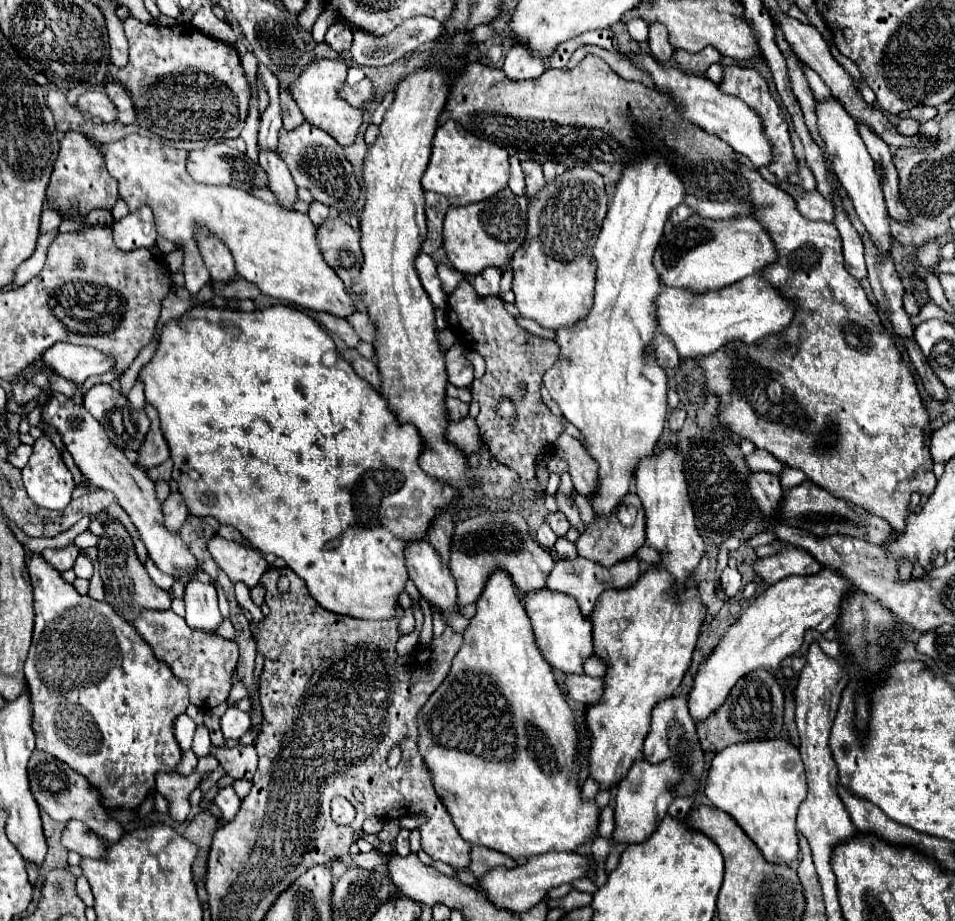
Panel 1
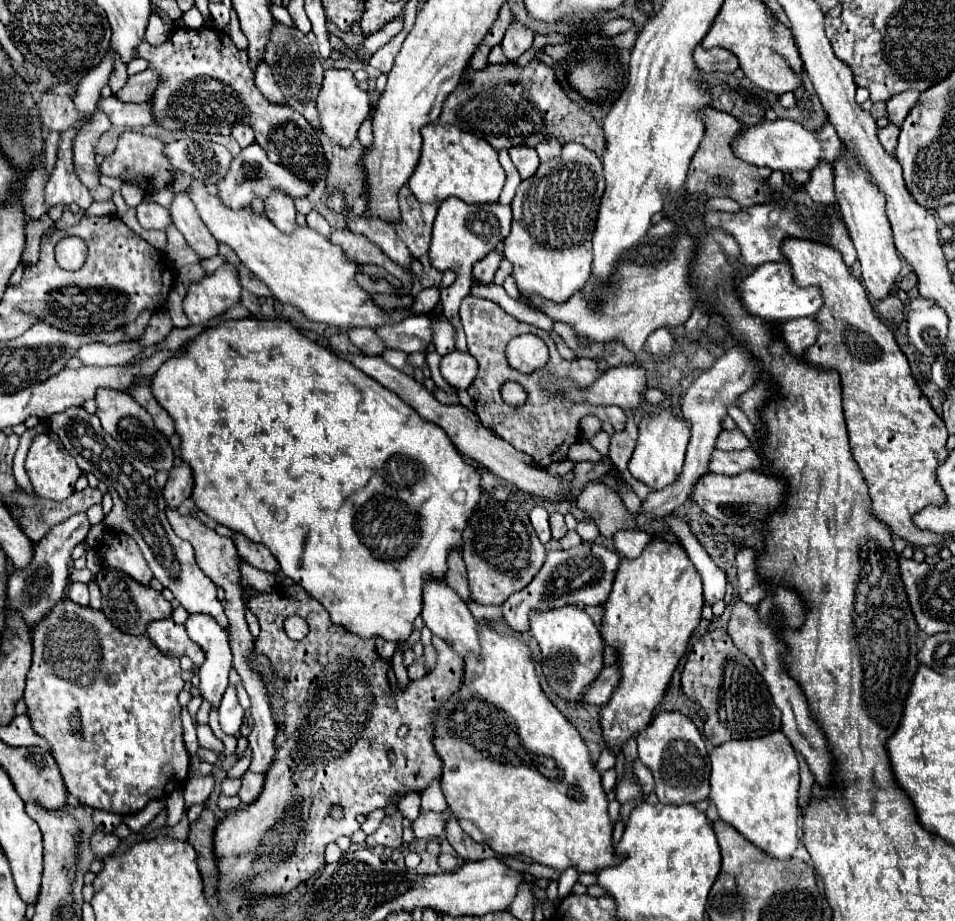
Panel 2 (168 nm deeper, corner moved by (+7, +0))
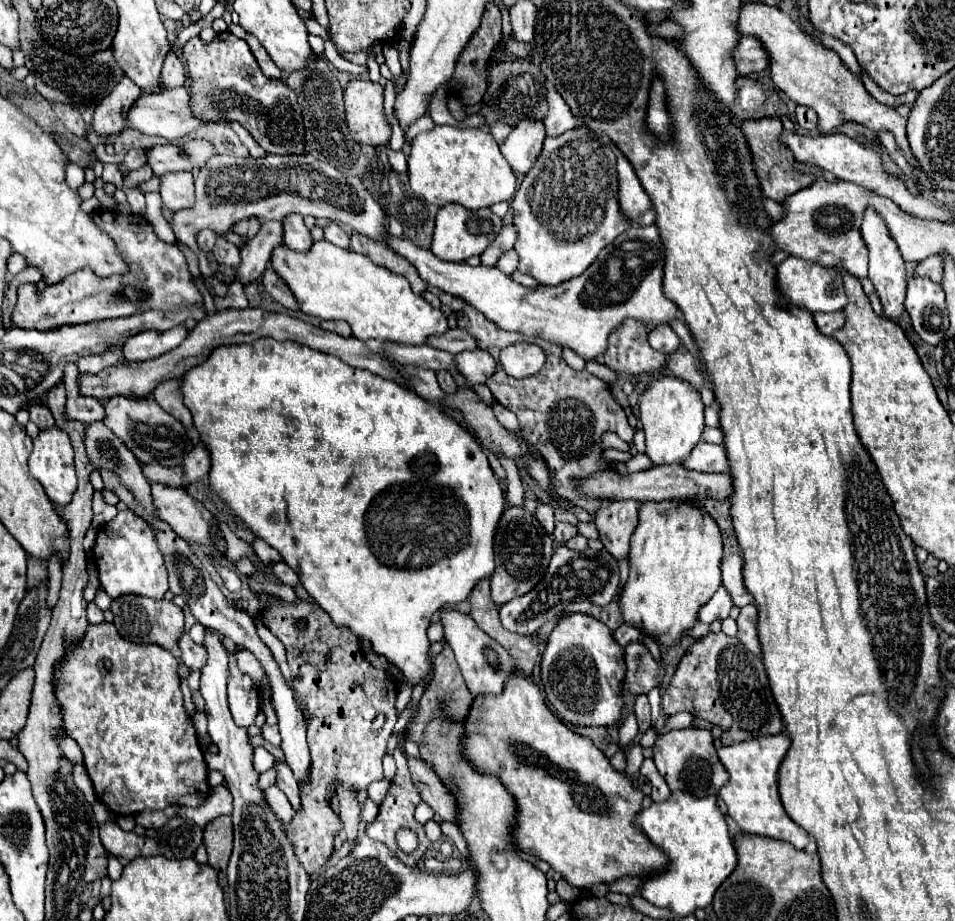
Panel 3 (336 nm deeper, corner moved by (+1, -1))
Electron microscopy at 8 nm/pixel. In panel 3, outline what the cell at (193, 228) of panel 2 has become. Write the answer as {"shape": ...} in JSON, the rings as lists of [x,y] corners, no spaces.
{"shape":[[[170,172],[160,176],[160,196],[168,210],[178,212],[184,208],[192,208],[194,198],[194,180],[190,172]]]}

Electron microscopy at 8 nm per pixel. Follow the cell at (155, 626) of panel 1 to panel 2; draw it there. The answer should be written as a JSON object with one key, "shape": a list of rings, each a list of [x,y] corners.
{"shape":[[[172,619],[154,621],[148,627],[148,637],[166,655],[174,655],[174,657],[186,655],[186,657],[192,659],[194,667],[200,667],[202,665],[202,659],[204,659],[202,649],[190,641],[184,625],[178,625]]]}

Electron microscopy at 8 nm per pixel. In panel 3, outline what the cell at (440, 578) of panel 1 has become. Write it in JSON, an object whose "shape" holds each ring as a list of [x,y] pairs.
{"shape":[[[444,606],[442,614],[440,614],[440,622],[444,628],[444,638],[450,644],[450,648],[454,650],[456,662],[462,670],[462,676],[464,676],[470,692],[474,696],[478,696],[478,694],[500,694],[504,688],[504,682],[508,680],[508,676],[514,670],[514,662],[512,662],[510,654],[498,642],[494,642],[486,632],[476,628],[476,622],[460,610]]]}

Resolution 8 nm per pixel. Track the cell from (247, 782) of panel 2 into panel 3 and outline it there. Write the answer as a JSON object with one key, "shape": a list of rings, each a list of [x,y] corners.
{"shape":[[[270,786],[264,790],[264,796],[268,800],[268,808],[272,808],[272,812],[276,812],[276,816],[282,822],[290,822],[294,816],[294,808],[290,806],[288,798],[284,796],[284,792],[278,786]]]}

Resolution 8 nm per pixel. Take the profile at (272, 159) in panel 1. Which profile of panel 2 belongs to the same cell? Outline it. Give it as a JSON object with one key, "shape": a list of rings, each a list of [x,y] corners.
{"shape":[[[274,191],[266,201],[266,217],[284,233],[292,233],[296,229],[296,209],[294,201],[282,191]]]}

